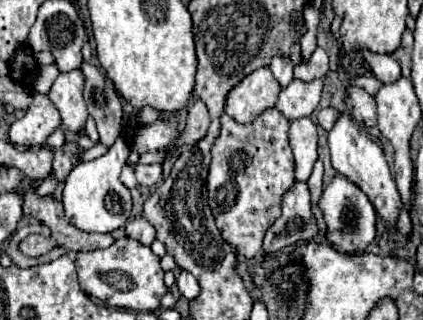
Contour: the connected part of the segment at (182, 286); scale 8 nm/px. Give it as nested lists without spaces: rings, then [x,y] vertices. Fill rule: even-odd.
[[[181,271],[181,275],[177,277],[177,287],[179,287],[181,295],[183,295],[183,297],[187,297],[187,299],[197,297],[197,293],[201,291],[201,289],[199,289],[197,279],[195,279],[189,271]]]

